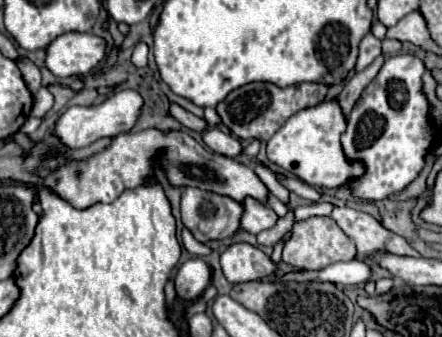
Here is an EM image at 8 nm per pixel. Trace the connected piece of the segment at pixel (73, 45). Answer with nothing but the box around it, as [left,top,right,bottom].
[44,33,106,77]

